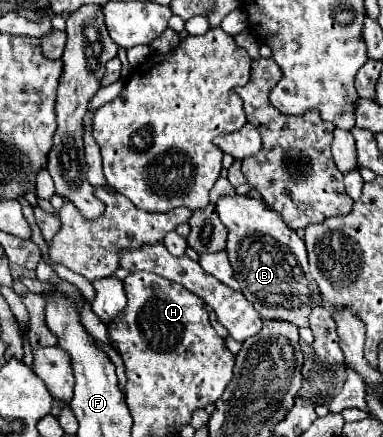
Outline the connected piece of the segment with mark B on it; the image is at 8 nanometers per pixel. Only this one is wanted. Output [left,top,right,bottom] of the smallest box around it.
[216,194,320,326]

